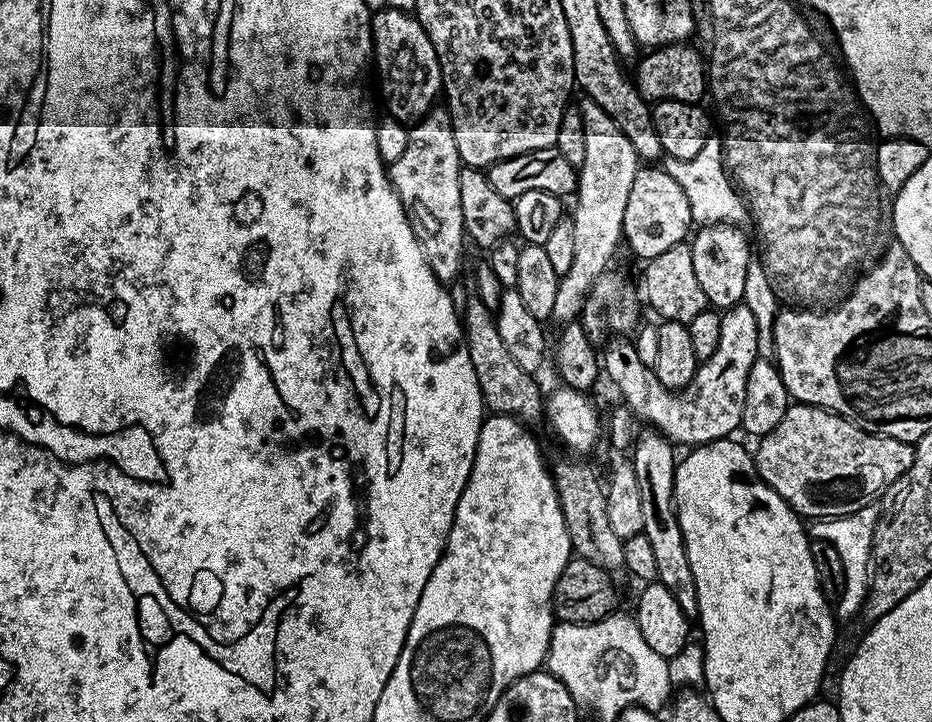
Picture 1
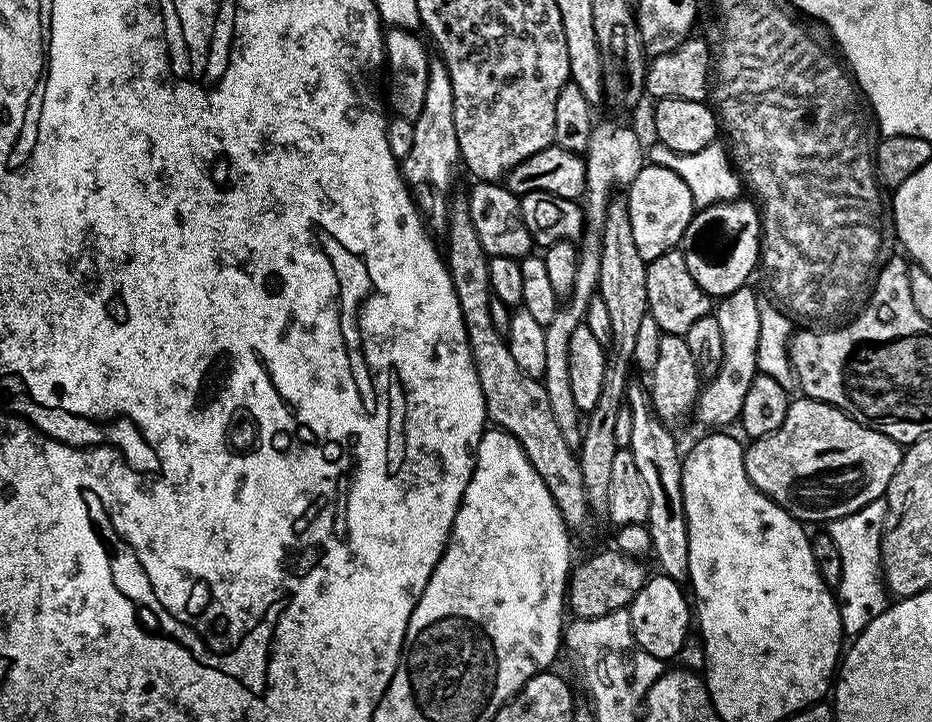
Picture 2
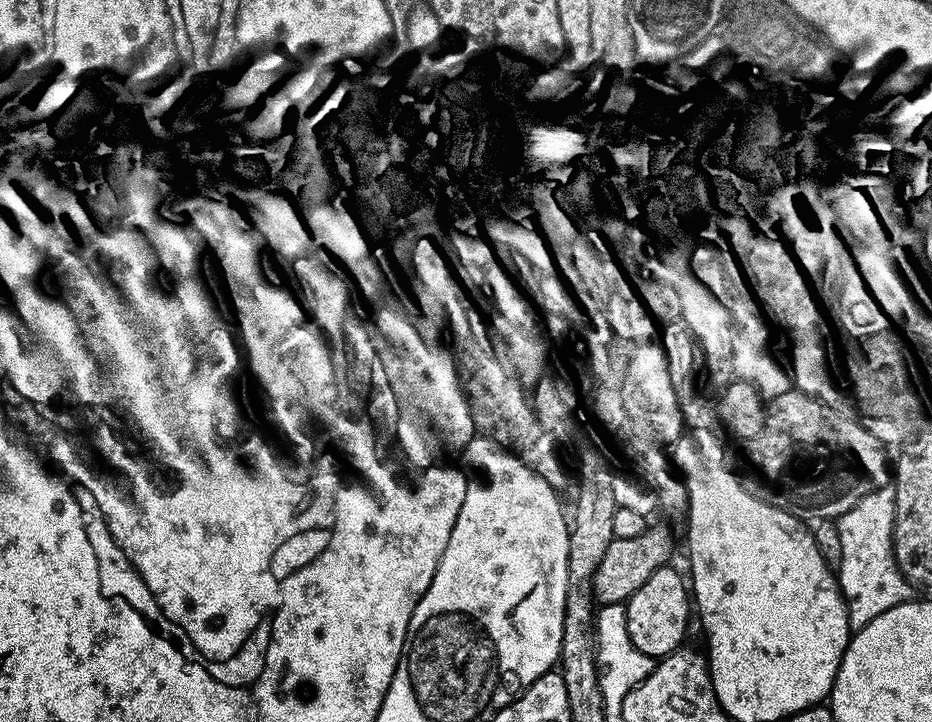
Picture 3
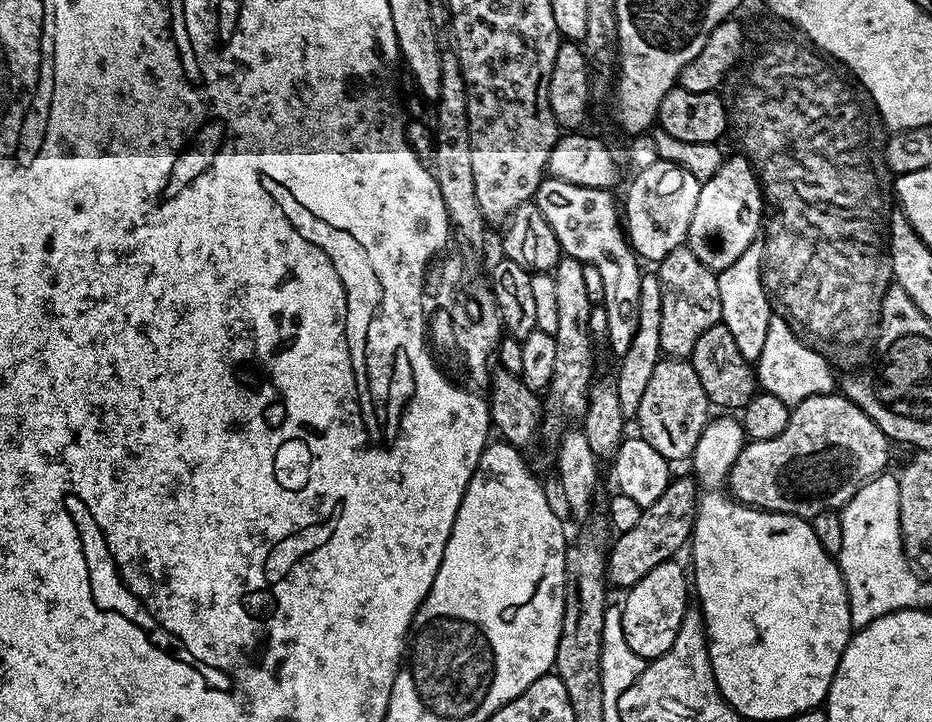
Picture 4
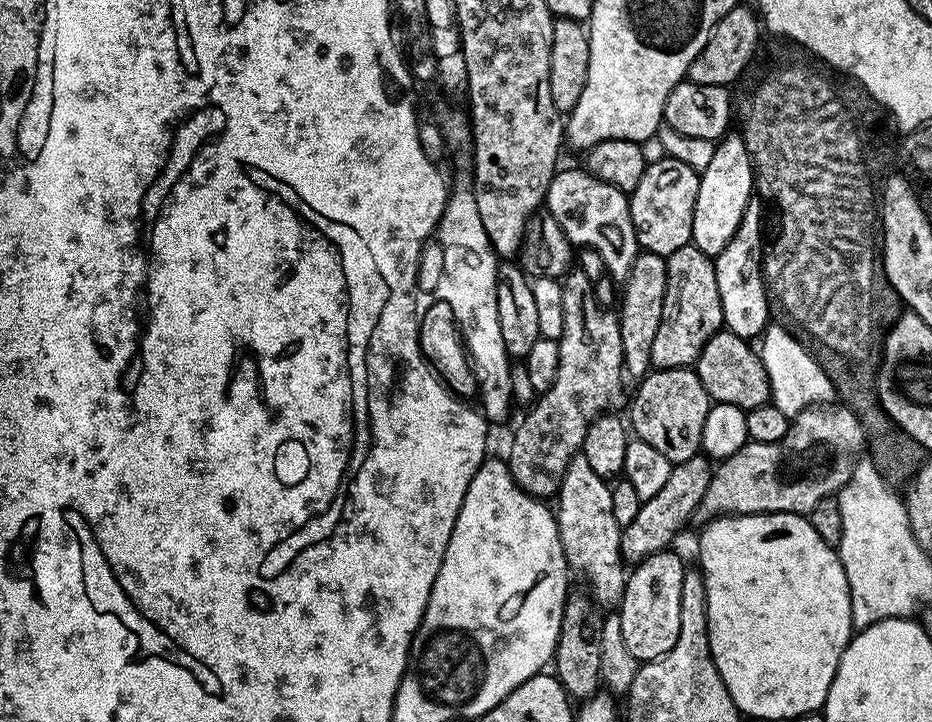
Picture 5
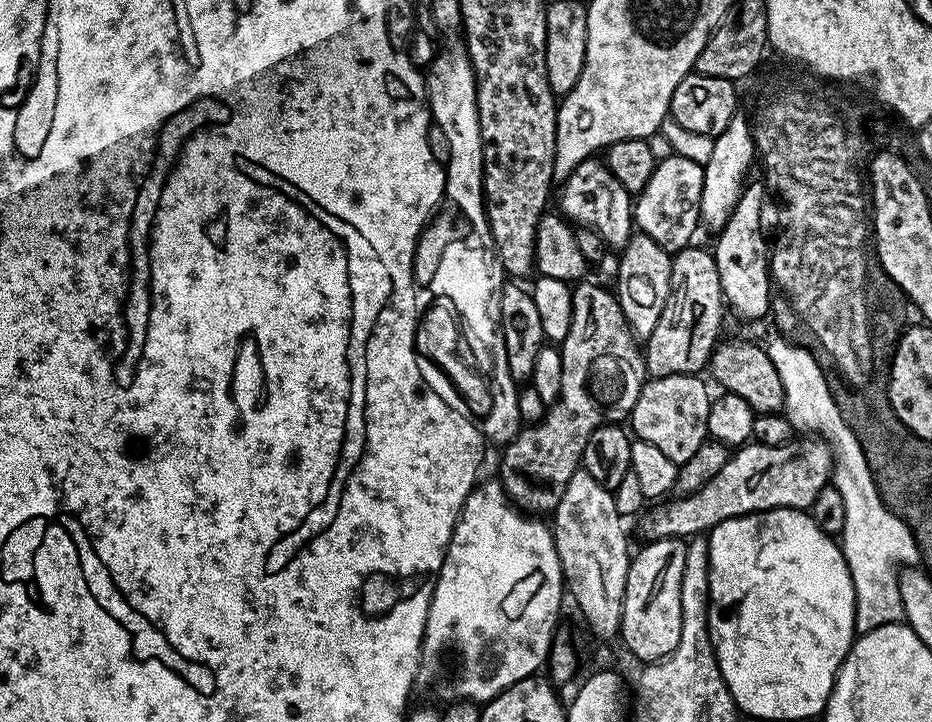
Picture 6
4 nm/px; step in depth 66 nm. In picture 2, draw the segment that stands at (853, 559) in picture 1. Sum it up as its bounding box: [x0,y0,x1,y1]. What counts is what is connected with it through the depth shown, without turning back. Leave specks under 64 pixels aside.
[826,498,890,638]

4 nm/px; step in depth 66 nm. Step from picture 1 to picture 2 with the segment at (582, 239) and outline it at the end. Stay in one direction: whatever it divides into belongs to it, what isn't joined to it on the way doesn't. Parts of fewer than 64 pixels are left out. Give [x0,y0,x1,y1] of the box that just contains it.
[542,123,646,450]

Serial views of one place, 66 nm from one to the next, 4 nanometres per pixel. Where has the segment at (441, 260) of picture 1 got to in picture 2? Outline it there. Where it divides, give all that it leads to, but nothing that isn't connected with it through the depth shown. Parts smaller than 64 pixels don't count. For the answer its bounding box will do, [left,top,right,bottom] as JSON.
[399,58,461,233]

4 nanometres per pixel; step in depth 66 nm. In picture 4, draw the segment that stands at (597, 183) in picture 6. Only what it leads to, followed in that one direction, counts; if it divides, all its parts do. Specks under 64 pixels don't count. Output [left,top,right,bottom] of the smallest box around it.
[534,178,643,358]

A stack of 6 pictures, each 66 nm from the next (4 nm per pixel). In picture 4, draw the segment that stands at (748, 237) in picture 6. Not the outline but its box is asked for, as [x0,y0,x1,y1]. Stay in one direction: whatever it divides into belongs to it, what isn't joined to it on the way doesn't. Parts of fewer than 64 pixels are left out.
[716,247,774,362]

